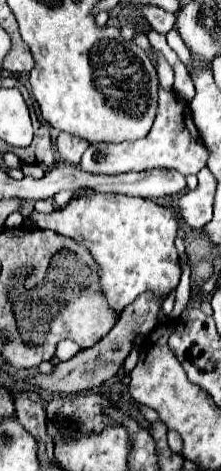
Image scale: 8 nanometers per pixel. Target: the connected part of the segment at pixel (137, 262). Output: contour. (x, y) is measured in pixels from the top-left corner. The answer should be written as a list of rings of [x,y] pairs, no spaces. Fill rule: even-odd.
[[[88,189],[84,195],[74,197],[66,207],[56,209],[50,215],[40,215],[34,211],[30,215],[30,221],[34,221],[38,229],[52,229],[60,235],[76,239],[78,243],[90,249],[90,253],[100,265],[100,281],[102,281],[102,291],[108,299],[108,305],[118,313],[122,313],[122,307],[132,303],[140,293],[154,291],[156,295],[166,295],[180,281],[178,251],[174,245],[174,239],[178,235],[178,217],[170,207],[158,205],[154,199],[130,197],[120,193],[96,193]]]

